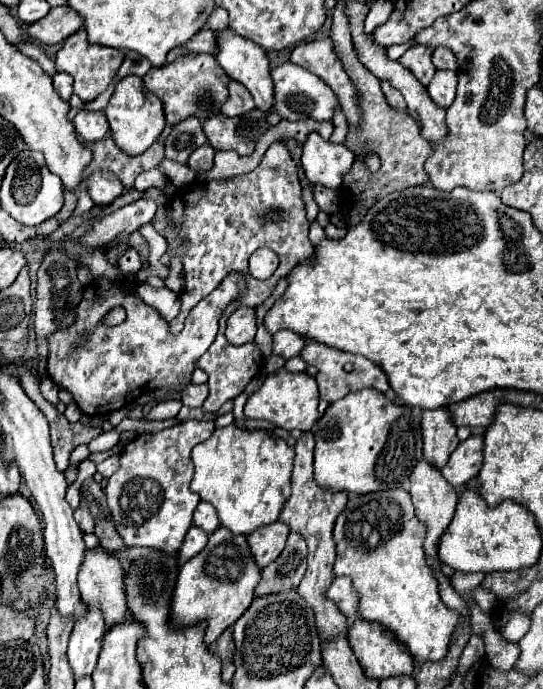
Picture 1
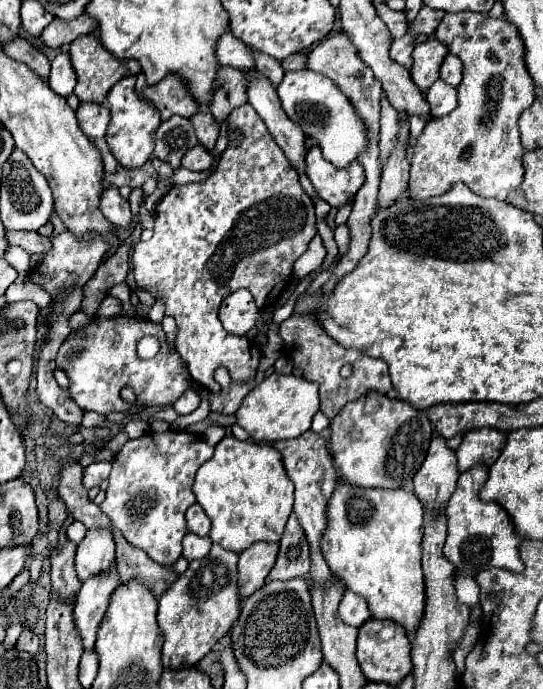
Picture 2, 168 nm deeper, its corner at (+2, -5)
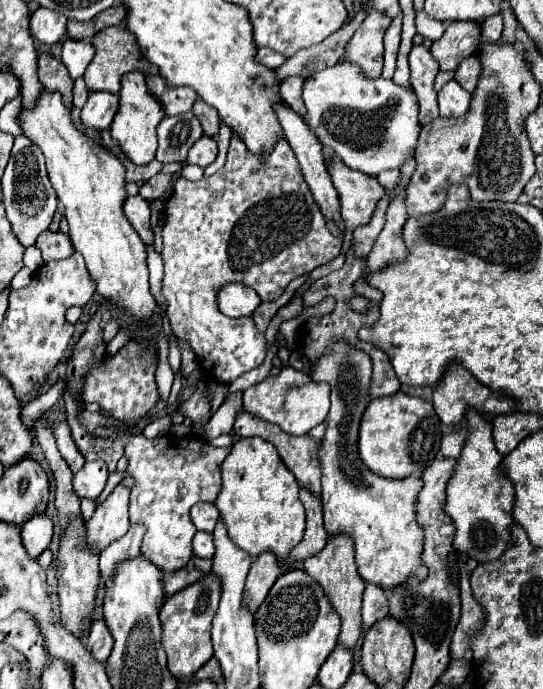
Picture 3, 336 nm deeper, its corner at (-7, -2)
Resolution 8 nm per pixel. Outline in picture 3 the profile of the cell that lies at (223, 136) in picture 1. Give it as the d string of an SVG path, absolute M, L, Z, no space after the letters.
M199 98L199 100L195 102L195 106L193 106L193 114L199 118L205 136L217 136L221 120L219 120L219 114L217 114L217 110L215 110L213 106L205 104L205 102Z

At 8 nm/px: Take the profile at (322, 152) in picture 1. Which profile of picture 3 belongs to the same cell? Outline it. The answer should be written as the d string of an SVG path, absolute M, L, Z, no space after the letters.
M337 156L331 158L327 170L341 202L341 218L345 222L341 254L346 255L353 239L353 230L369 224L371 214L385 190L375 176L347 168Z

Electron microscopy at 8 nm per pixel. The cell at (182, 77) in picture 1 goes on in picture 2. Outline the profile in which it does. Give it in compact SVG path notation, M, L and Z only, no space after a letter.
M140 73L136 81L136 93L156 105L162 121L168 121L172 115L192 117L198 111L198 103L188 95L186 85L176 75L166 75L158 85L148 87L146 77Z

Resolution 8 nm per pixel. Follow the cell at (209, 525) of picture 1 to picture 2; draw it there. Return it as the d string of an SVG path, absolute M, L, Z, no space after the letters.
M194 503L186 511L186 523L188 523L190 533L194 533L194 531L208 531L210 533L210 519L206 517L204 509L198 503Z

